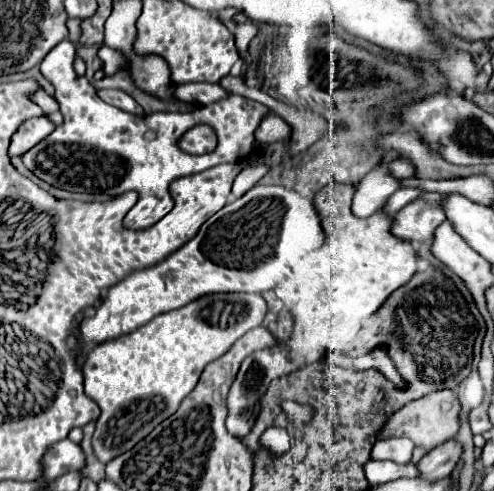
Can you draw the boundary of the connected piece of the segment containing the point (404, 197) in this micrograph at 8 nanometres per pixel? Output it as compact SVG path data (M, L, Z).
M397 189L391 197L389 197L389 201L385 203L385 213L389 215L389 217L393 217L405 203L411 203L411 201L415 201L417 197L419 197L419 189Z

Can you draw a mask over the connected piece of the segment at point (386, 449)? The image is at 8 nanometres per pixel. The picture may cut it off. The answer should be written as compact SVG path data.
M383 439L373 445L371 459L389 459L399 465L407 465L413 457L413 443L409 439Z

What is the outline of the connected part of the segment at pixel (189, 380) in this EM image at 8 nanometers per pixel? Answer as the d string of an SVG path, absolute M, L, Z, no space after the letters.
M211 293L211 295L203 295L197 301L191 301L179 309L153 317L149 323L145 323L143 327L139 327L137 331L133 331L129 335L123 335L113 341L105 341L105 343L97 345L83 363L85 393L101 409L101 417L97 419L97 427L95 427L95 433L91 439L95 457L101 463L109 463L111 459L133 449L161 421L171 417L177 411L179 403L195 389L205 365L211 363L213 359L221 357L241 335L259 327L265 313L267 313L267 305L261 295Z

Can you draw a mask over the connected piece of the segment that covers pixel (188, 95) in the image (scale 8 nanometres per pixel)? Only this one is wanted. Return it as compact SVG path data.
M205 82L185 83L177 86L175 97L186 103L208 105L229 96L229 92L219 84Z

